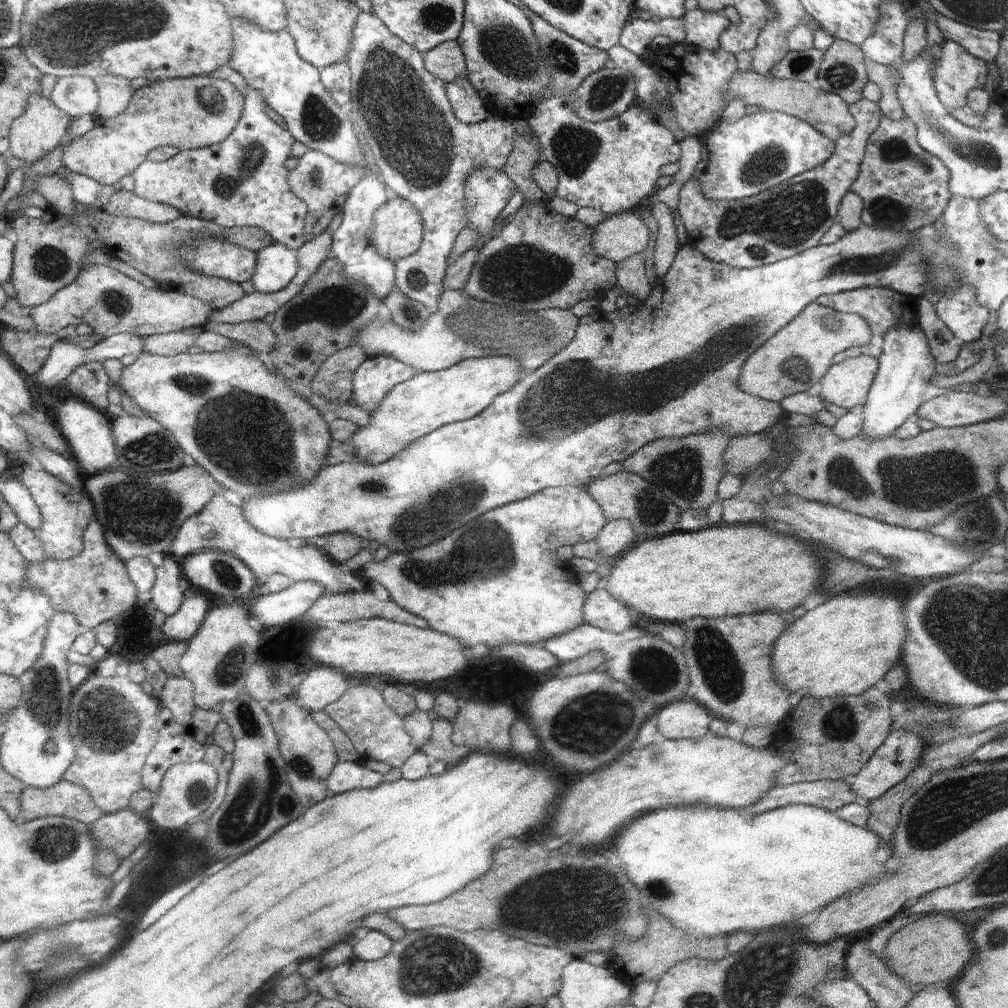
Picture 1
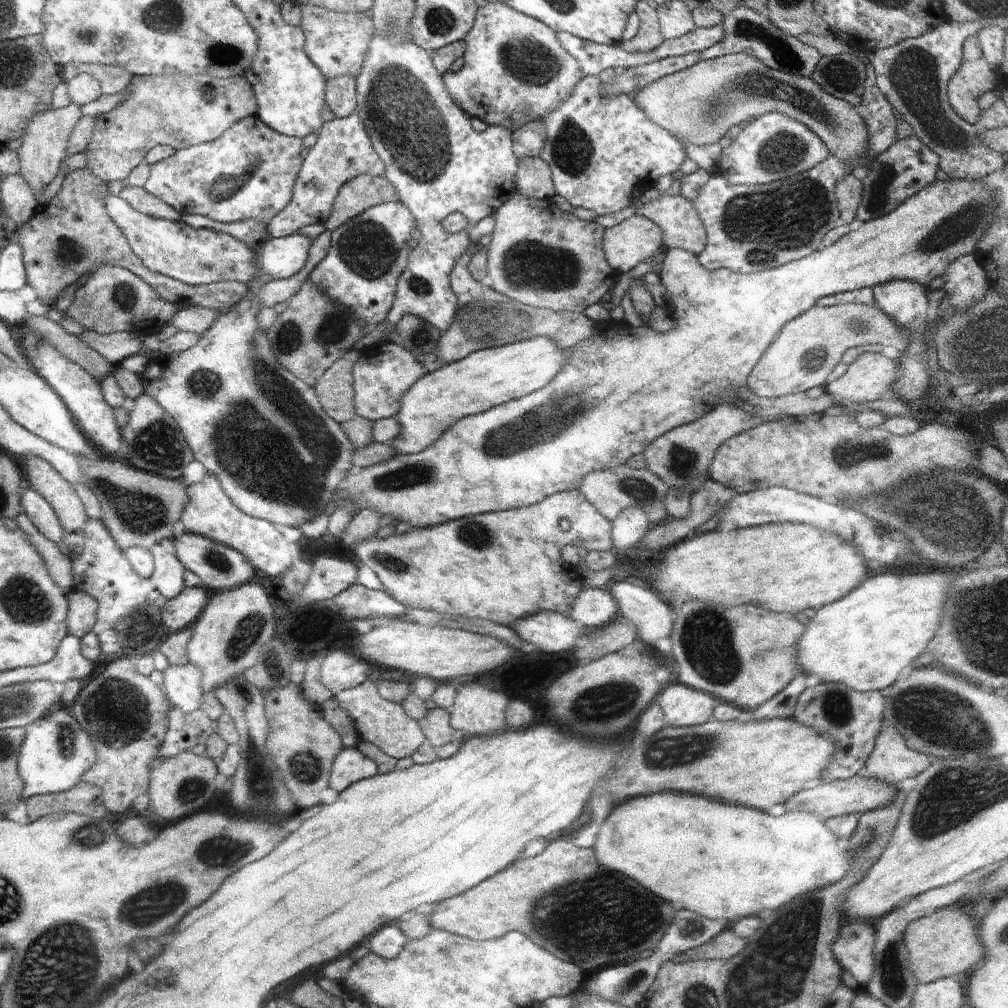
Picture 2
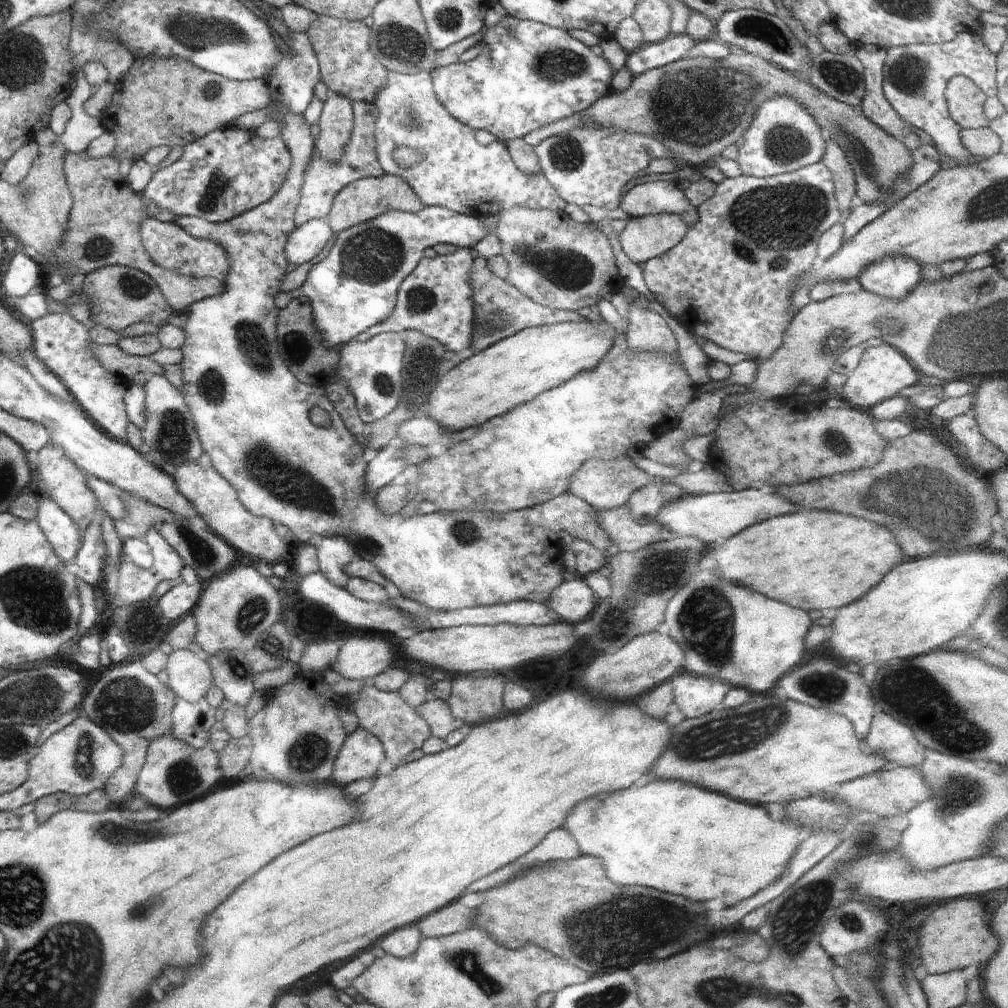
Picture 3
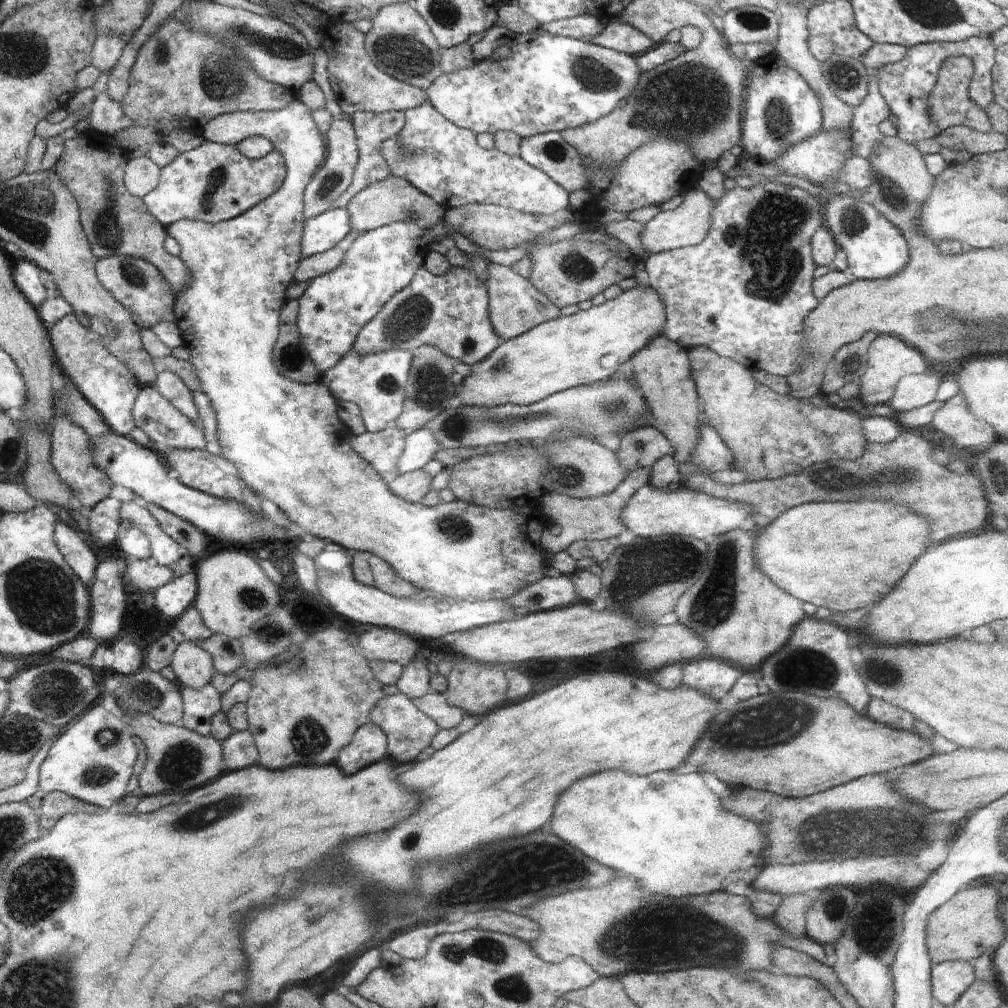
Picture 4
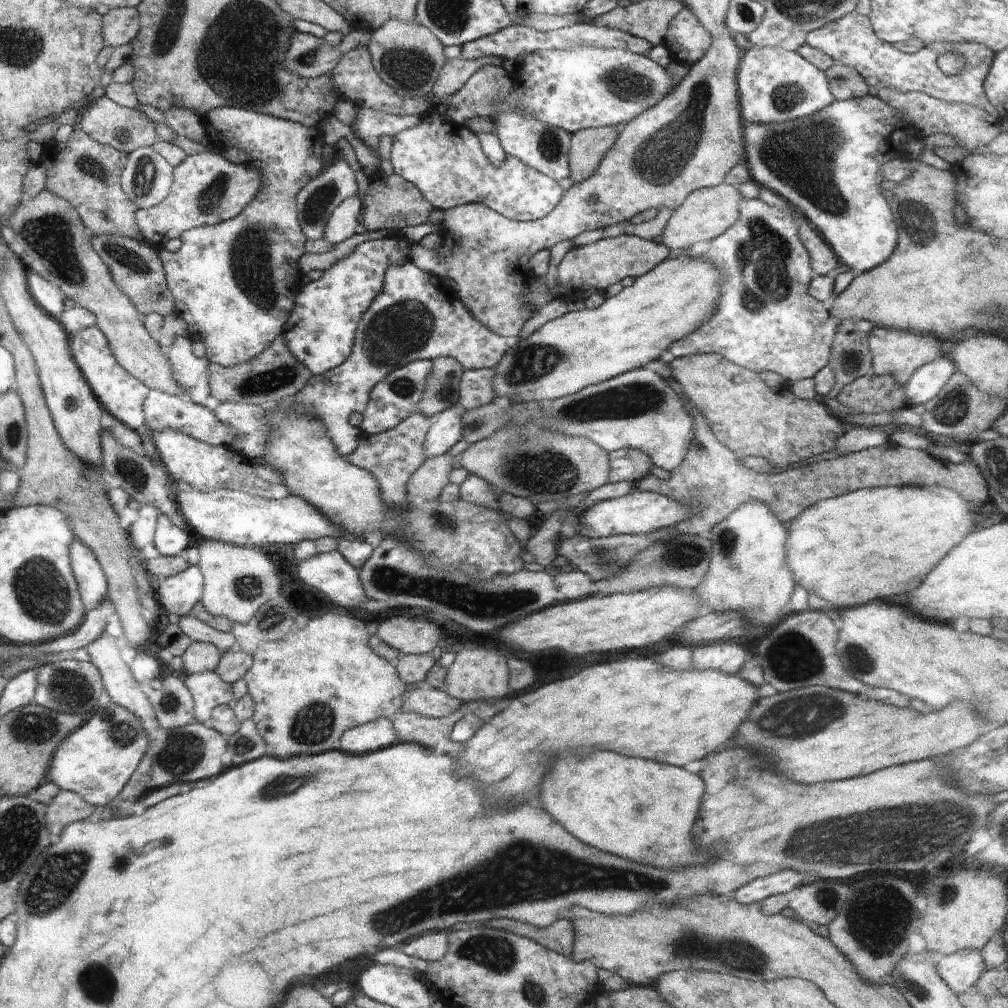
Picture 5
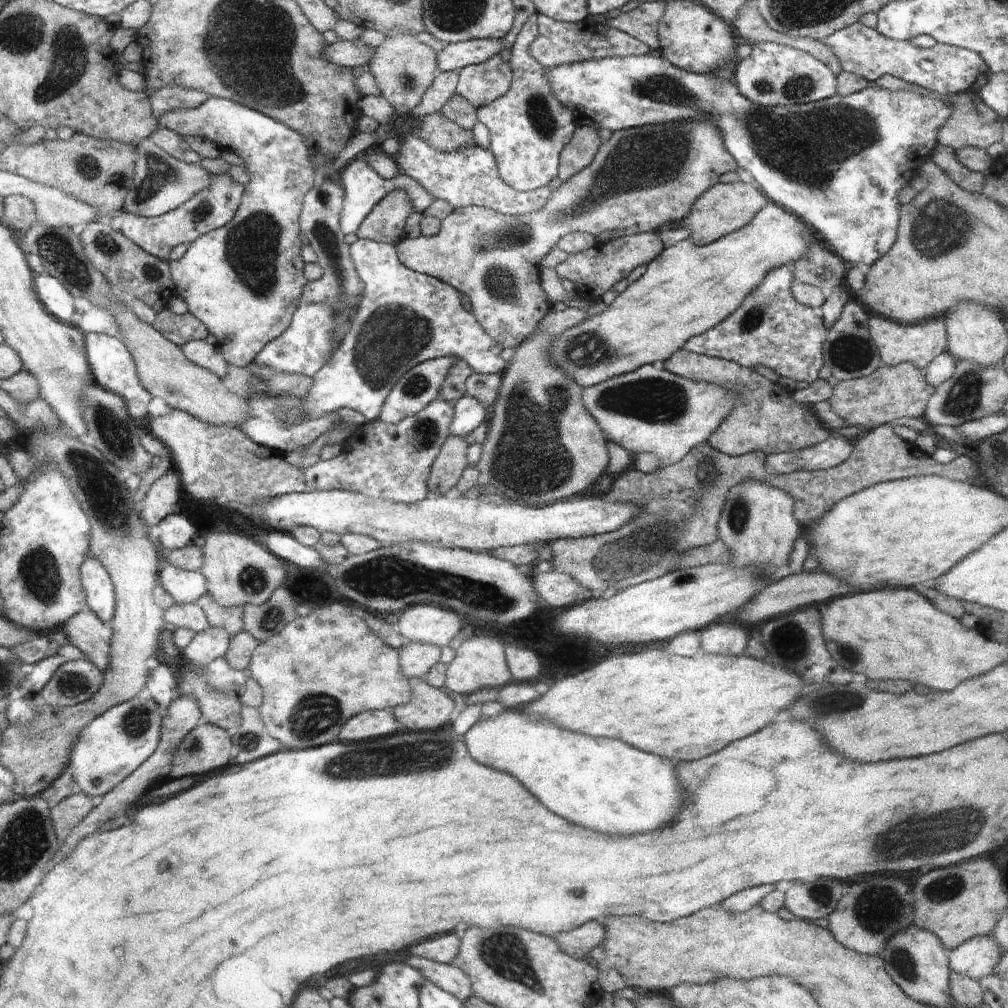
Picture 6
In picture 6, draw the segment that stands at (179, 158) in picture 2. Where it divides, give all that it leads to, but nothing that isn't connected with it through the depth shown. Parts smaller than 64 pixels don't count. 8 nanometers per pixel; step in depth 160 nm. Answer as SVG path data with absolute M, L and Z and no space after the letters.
M230 173L214 174L208 188L194 194L184 204L180 204L168 213L158 217L145 218L130 212L122 212L119 216L108 220L108 224L144 249L146 253L152 254L160 260L169 261L172 248L177 248L178 244L190 245L200 236L229 224L241 206L241 197L244 192L244 185L235 181Z

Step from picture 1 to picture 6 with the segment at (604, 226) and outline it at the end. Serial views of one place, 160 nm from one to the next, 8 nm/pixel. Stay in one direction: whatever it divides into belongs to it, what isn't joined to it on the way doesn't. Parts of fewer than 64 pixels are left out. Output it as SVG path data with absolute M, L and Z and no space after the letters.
M741 181L732 184L717 183L696 198L690 208L690 214L682 220L681 226L690 232L688 240L692 240L696 246L710 244L718 238L746 227L754 219L758 210L766 206L766 202L769 202L766 196L750 184Z

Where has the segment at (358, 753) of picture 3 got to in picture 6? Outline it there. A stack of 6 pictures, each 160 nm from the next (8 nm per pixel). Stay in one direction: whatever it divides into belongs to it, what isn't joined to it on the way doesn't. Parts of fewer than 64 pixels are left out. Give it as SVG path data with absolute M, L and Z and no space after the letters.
M374 710L350 718L342 726L338 738L340 742L358 742L358 740L366 741L372 738L388 738L402 730L404 726L398 724L398 720L395 720L390 711Z

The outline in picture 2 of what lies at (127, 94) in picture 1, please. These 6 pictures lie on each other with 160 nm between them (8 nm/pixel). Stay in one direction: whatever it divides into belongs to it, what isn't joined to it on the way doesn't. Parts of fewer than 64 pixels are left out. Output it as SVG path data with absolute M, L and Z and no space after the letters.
M65 64L63 75L65 79L73 76L86 73L97 78L101 84L103 94L118 94L124 91L133 80L131 72L127 68L119 67L118 65L105 64Z

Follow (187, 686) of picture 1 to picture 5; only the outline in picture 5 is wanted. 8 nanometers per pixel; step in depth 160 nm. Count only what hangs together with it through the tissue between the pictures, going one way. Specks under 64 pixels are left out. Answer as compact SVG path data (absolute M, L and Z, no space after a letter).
M194 641L181 656L183 658L183 673L201 673L214 671L222 659L221 650L206 641Z

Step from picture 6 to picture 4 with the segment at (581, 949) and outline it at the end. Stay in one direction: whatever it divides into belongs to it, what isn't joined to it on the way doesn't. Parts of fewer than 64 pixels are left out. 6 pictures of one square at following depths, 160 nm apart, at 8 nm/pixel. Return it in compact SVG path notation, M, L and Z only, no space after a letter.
M486 910L486 912L468 912L456 924L448 926L448 932L458 933L466 930L496 930L506 935L514 936L526 943L532 942L540 930L527 916L518 915L509 911Z

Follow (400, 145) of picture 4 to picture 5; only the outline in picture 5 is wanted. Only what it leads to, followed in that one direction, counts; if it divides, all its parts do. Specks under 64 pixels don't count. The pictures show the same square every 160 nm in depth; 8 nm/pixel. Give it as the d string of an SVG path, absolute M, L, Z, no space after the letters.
M362 107L354 118L352 128L356 135L378 154L380 136L394 136L400 131L419 125L423 121L422 118L424 113L393 115Z

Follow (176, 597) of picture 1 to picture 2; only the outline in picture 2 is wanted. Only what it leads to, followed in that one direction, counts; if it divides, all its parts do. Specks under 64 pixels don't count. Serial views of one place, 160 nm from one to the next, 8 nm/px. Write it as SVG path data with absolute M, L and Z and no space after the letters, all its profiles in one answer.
M168 539L158 541L149 549L152 553L155 569L154 576L158 578L158 584L152 588L152 592L158 595L164 594L166 598L172 598L184 590L184 568L178 562L176 553L172 550L171 541Z

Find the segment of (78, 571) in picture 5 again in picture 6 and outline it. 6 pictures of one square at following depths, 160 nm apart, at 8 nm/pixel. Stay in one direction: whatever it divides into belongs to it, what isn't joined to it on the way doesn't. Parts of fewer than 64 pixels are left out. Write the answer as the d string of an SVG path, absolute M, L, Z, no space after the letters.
M92 556L81 567L81 584L85 588L88 608L101 622L113 619L116 611L114 586L105 567Z

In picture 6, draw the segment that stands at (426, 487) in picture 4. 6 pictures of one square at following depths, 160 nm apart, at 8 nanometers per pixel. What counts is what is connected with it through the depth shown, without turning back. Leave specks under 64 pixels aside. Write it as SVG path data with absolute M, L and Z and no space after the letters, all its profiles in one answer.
M449 436L440 446L438 456L430 466L428 476L428 493L447 494L460 480L467 468L466 452L470 439Z

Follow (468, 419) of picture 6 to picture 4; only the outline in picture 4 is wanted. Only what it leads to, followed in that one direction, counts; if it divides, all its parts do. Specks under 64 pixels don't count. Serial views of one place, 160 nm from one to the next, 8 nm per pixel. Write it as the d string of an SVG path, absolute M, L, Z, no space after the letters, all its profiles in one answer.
M424 427L418 431L406 435L404 450L398 458L398 475L406 472L422 469L428 462L432 462L434 456L440 450L440 442L432 430Z

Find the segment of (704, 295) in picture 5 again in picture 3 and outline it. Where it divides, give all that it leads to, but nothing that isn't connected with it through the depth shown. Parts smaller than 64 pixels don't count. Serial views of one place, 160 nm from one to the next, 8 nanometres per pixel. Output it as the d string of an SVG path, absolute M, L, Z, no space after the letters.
M591 315L582 322L566 322L564 324L542 325L540 327L526 328L506 339L496 342L493 346L481 351L475 351L464 357L463 362L448 370L440 382L436 384L434 392L428 400L428 414L434 418L440 428L446 430L464 430L464 428L479 427L487 421L494 420L500 414L512 410L514 406L532 400L534 396L550 390L582 370L594 370L600 360L608 354L615 340L625 335L619 335L612 330L600 316Z

